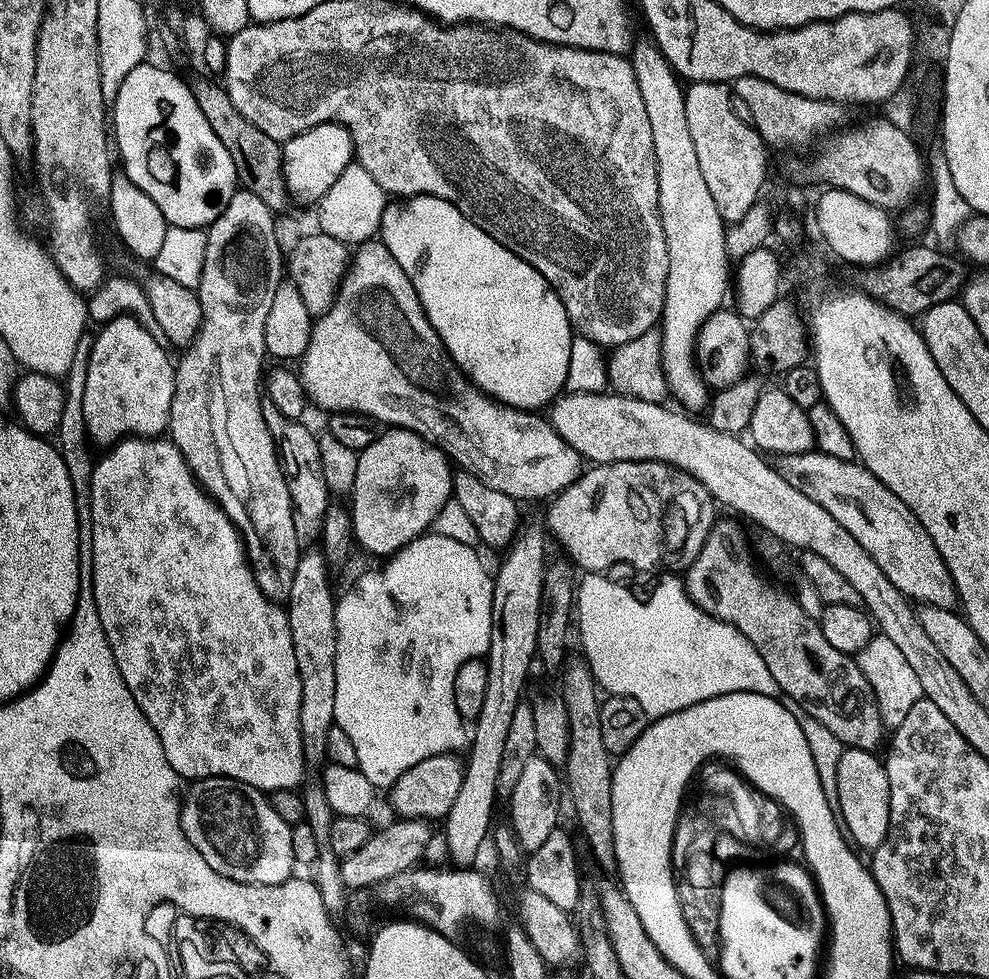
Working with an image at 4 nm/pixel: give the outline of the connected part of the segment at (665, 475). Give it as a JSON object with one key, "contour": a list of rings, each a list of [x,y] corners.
{"contour":[[[657,460],[598,464],[589,469],[547,505],[547,531],[568,551],[577,569],[604,574],[615,564],[629,564],[640,572],[659,573],[691,566],[718,519],[718,505],[698,478]]]}

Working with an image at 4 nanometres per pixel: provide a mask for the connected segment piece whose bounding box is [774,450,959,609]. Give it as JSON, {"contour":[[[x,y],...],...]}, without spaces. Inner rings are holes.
{"contour":[[[818,451],[803,452],[802,454],[786,454],[777,456],[774,467],[790,486],[802,490],[806,498],[818,502],[830,518],[842,522],[858,543],[874,562],[889,578],[899,592],[911,601],[920,604],[938,606],[940,609],[955,609],[959,596],[950,576],[949,567],[942,562],[942,554],[938,554],[938,546],[926,534],[922,522],[870,470],[856,460],[830,458],[828,454]]]}

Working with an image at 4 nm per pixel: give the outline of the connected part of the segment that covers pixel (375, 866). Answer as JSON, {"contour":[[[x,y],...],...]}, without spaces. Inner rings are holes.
{"contour":[[[393,819],[393,824],[388,824],[384,829],[373,831],[372,837],[366,846],[356,850],[354,854],[340,860],[340,873],[342,882],[350,890],[356,888],[375,889],[386,878],[394,878],[394,874],[402,874],[406,870],[417,867],[432,840],[433,825],[426,820]]]}

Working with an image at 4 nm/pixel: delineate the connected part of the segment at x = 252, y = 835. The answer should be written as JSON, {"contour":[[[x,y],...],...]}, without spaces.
{"contour":[[[211,776],[205,780],[194,780],[187,785],[180,806],[180,825],[194,850],[226,878],[239,884],[278,886],[293,879],[296,868],[296,844],[292,841],[293,825],[282,822],[278,810],[274,810],[271,799],[254,786],[238,782],[225,776]]]}

